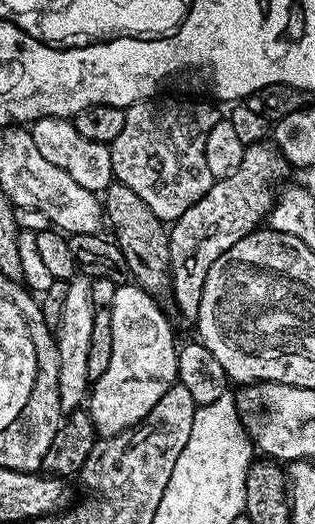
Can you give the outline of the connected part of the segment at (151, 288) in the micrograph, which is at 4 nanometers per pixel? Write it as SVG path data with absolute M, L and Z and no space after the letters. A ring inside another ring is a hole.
M113 182L103 193L103 211L107 223L113 226L112 238L127 261L136 286L154 297L168 296L169 289L169 233L166 224L127 185ZM137 278L137 279L136 279Z

